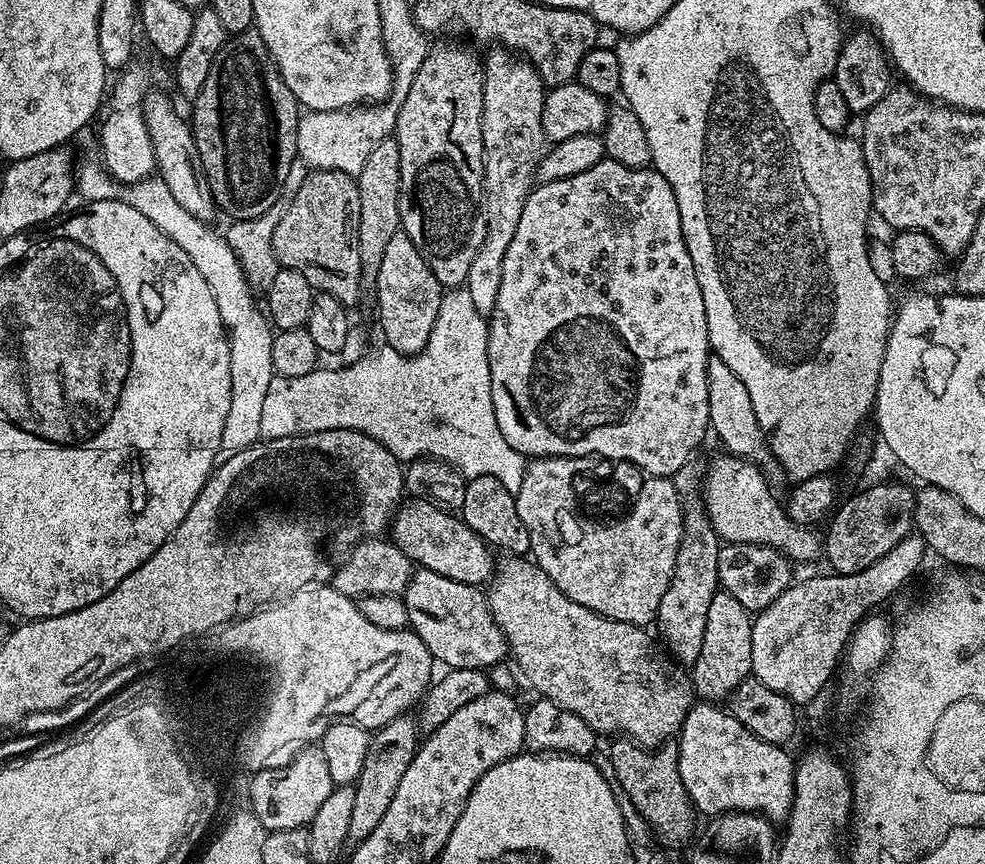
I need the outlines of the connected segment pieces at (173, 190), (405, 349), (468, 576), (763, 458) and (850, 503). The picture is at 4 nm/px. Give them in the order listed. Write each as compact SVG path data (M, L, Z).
M156 90L149 91L144 100L144 121L150 134L152 149L156 152L155 171L161 180L170 186L170 194L178 206L190 210L202 221L208 222L213 218L214 201L212 191L208 185L208 179L202 166L202 158L196 149L196 143L192 137L192 126L176 113L171 102L162 93Z
M403 230L396 232L394 238L390 238L386 254L382 254L382 266L376 275L374 291L376 304L380 307L383 343L398 350L403 356L417 356L426 346L430 330L434 330L438 306L442 306L445 289L438 282L438 278L434 278L430 266L426 266L422 254L418 254L418 246L410 242Z
M412 498L401 503L392 517L390 539L406 554L413 565L434 570L434 574L442 574L446 578L454 578L454 582L466 582L484 586L493 579L493 549L484 543L483 538L459 515L445 510L423 498Z
M714 354L708 357L708 401L710 432L724 443L723 451L741 456L744 460L751 460L763 469L772 486L778 486L786 480L784 469L777 464L775 456L766 447L766 437L754 414L754 402L750 402L750 394L746 394L746 386L742 386L738 374L734 374L734 370L730 370L730 366L726 366L726 362L722 362Z
M878 484L844 501L831 515L822 552L833 573L850 575L888 554L913 529L915 491L902 484Z

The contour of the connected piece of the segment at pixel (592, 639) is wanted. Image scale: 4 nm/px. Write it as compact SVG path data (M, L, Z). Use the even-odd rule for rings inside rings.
M508 558L501 568L499 565L486 595L488 609L504 635L511 659L520 663L519 671L528 675L543 699L578 714L597 734L616 732L612 734L623 734L646 748L659 748L679 733L694 703L689 673L655 639L652 641L641 625L611 620L578 606L528 558Z

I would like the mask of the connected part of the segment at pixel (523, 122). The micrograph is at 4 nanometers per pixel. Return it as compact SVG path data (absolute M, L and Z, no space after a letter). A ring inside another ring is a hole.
M496 46L487 57L483 57L484 89L482 90L482 146L484 147L484 221L486 222L486 238L482 242L482 250L478 250L474 262L470 262L470 274L466 286L470 290L470 298L478 314L491 317L494 302L498 302L498 286L502 283L502 258L506 258L506 250L514 238L514 230L518 226L518 218L522 218L522 206L534 187L536 167L544 157L546 141L542 130L542 106L546 95L546 85L540 78L537 65L521 58L517 53Z

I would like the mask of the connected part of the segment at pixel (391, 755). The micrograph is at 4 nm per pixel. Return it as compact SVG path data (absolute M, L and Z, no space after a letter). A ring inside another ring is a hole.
M405 714L394 718L371 733L372 741L366 750L366 759L362 761L362 774L354 785L354 810L348 832L348 840L353 845L361 844L372 833L374 826L382 822L390 802L394 802L394 793L406 775L406 766L410 766L410 762L416 757L418 724L410 717L411 715Z

